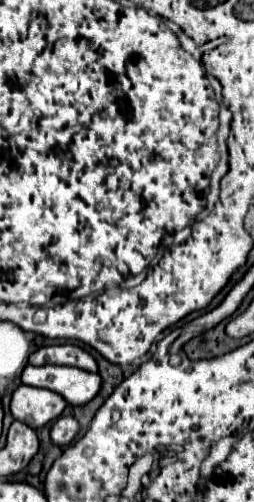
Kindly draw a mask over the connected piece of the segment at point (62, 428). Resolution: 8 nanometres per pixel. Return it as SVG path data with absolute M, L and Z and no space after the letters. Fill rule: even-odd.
M58 417L52 425L52 441L56 445L68 445L78 433L78 421L74 417Z

